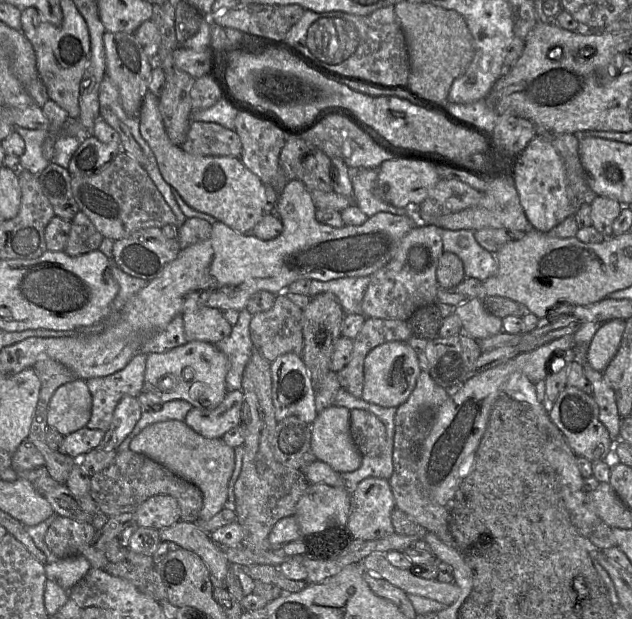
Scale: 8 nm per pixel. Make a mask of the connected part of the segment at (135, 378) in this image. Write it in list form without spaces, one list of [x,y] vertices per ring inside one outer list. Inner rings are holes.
[[[137,354],[122,370],[85,381],[92,396],[92,413],[87,428],[106,433],[121,399],[125,395],[138,398],[144,389],[146,357],[145,354]]]

